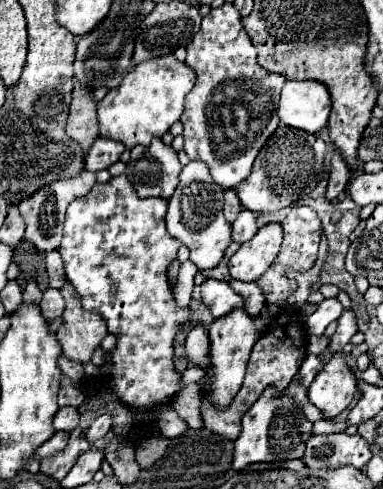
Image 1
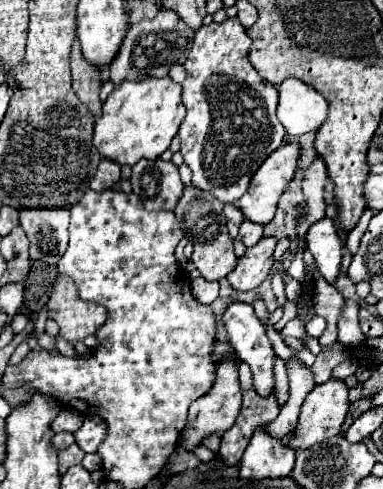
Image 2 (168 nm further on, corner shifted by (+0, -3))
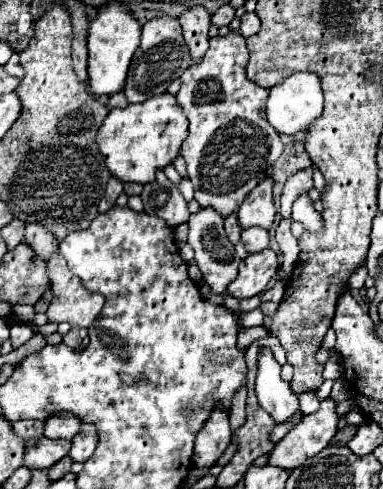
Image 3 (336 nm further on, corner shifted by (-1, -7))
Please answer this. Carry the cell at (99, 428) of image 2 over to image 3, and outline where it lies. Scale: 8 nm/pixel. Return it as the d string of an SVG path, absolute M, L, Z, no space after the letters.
M81 424L77 436L71 440L71 450L69 450L69 458L73 458L73 462L85 462L93 450L97 448L97 430L93 424Z

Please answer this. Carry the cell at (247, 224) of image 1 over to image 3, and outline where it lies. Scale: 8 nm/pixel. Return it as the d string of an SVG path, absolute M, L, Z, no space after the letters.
M247 228L241 234L241 242L245 244L247 252L261 252L269 246L269 232L265 228Z

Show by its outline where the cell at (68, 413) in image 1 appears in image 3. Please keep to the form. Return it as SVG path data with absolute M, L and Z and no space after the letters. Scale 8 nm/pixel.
M53 414L45 420L43 434L47 438L67 438L71 440L81 428L81 422L71 414Z

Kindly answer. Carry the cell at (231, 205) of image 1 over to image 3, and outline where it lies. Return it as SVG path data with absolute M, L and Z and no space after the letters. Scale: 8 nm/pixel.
M231 214L225 218L225 232L227 232L227 238L231 244L237 244L239 238L241 238L241 226L237 222L237 216Z

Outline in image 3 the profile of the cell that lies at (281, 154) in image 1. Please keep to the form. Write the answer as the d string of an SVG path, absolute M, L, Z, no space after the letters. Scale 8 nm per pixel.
M265 178L243 200L241 208L237 210L237 218L243 228L261 226L261 228L269 230L273 226L275 206L273 206L271 190L273 190L273 182L271 182L271 178Z

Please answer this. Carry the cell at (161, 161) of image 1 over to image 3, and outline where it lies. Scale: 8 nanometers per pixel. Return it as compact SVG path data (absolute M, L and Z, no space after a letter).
M157 172L155 182L143 186L141 200L145 204L147 214L153 214L165 220L165 224L171 224L171 228L185 224L189 220L185 198L181 196L179 188L173 186L163 172Z

